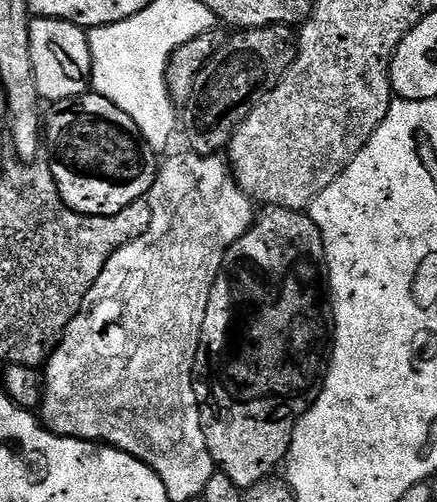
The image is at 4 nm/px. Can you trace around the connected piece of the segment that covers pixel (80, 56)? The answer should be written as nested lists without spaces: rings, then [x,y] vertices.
[[[37,16],[29,23],[29,39],[31,40],[31,64],[35,68],[35,84],[39,88],[39,96],[42,100],[49,104],[65,102],[68,98],[81,97],[90,89],[93,76],[91,48],[89,47],[89,35],[82,27],[58,18]]]

